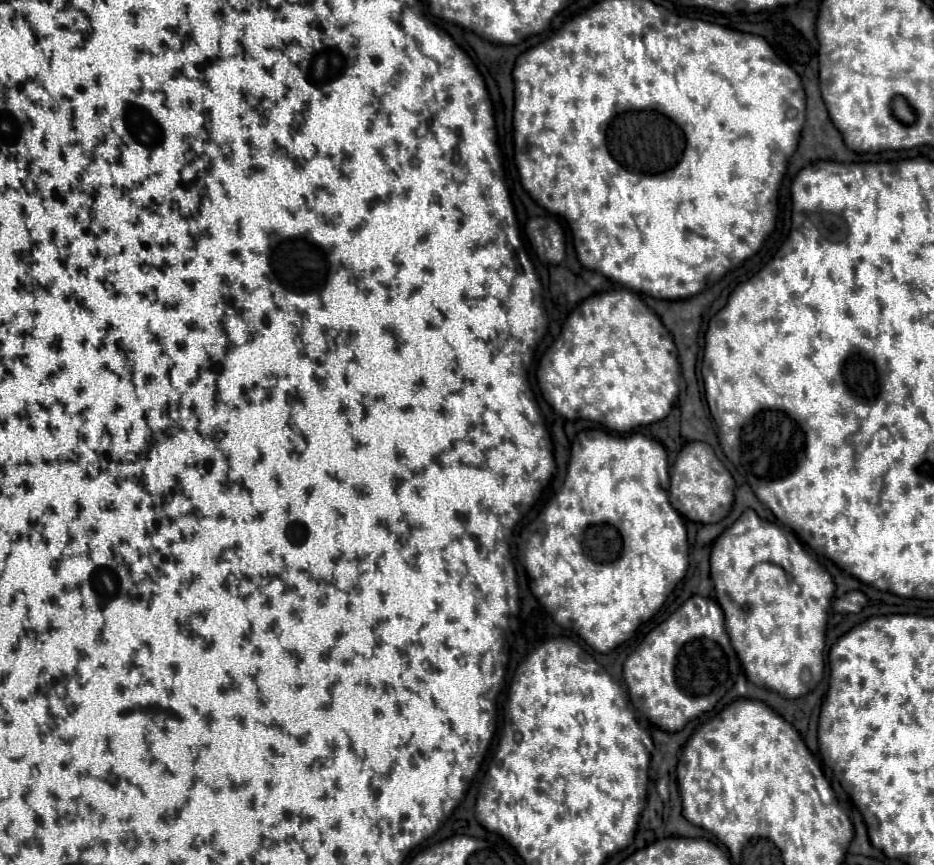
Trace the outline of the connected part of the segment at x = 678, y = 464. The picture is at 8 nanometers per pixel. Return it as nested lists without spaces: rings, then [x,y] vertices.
[[[688,443],[670,470],[670,503],[686,519],[694,523],[718,523],[730,513],[734,501],[734,479],[730,471],[714,455],[708,443]]]

